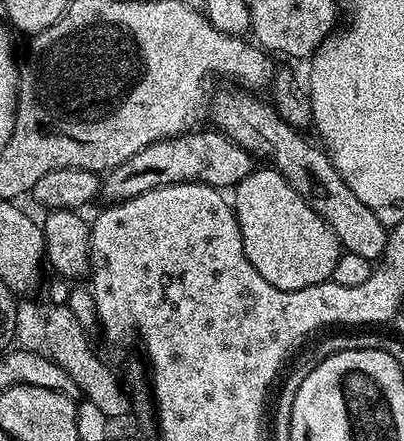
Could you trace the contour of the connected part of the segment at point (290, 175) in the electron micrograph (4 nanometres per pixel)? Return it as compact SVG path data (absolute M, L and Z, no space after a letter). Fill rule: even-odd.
M221 91L212 96L211 99L211 119L219 128L222 135L226 135L235 145L247 149L254 160L266 159L268 166L272 170L279 172L315 209L315 213L329 226L335 233L337 242L341 244L345 251L359 253L359 257L367 257L374 261L380 260L385 253L385 240L387 238L387 228L385 224L347 189L347 181L339 177L335 165L325 154L324 150L316 142L304 139L302 132L298 128L290 125L286 119L281 118L277 108L272 102L260 99L257 93L241 93L236 95L233 91Z

